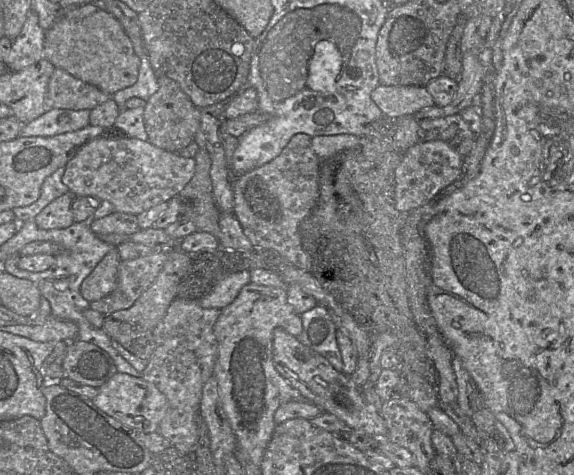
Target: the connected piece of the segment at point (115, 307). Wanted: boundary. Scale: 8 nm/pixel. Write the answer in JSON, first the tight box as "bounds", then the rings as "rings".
{"bounds":[90,250,167,316],"rings":[[[167,250],[121,260],[117,270],[117,286],[104,298],[90,302],[90,308],[106,316],[128,309],[154,282],[167,259]]]}

